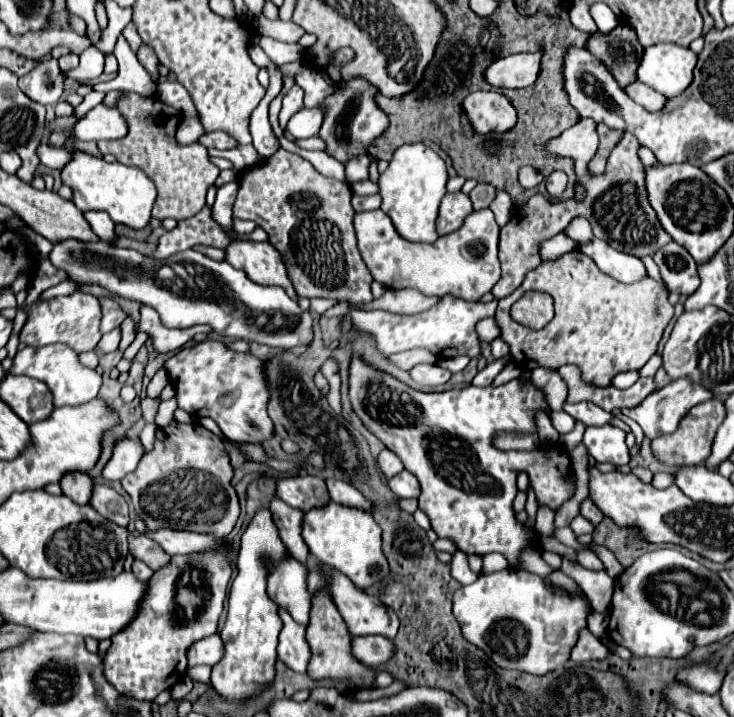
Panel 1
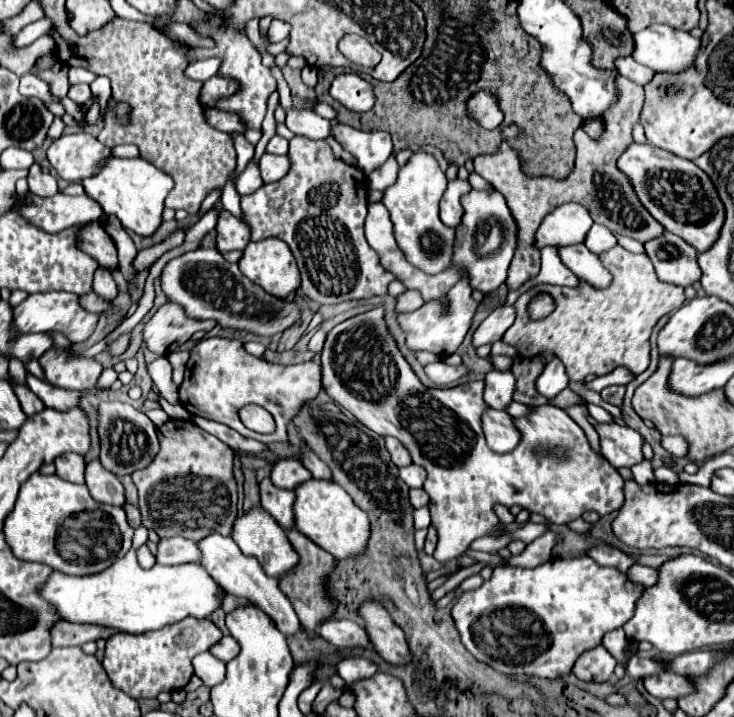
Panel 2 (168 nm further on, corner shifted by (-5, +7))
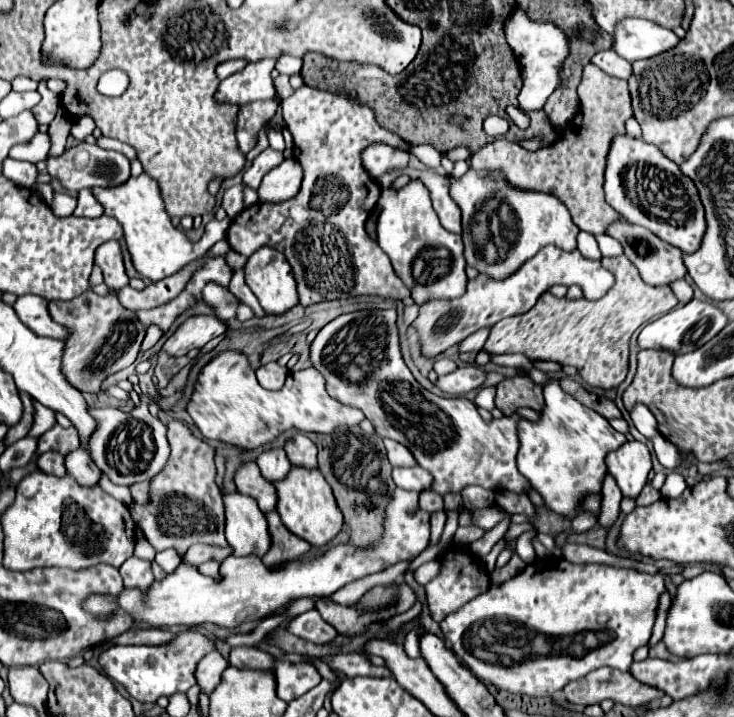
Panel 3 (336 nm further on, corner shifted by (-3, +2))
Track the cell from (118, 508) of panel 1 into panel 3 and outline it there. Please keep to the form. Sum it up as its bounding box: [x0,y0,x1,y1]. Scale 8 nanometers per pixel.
[65,449,101,485]

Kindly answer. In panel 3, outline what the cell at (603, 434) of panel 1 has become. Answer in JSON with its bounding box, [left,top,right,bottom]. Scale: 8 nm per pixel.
[607,441,651,497]

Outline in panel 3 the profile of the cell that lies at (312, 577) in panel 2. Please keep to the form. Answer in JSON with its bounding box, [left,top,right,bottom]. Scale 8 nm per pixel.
[263,511,311,569]

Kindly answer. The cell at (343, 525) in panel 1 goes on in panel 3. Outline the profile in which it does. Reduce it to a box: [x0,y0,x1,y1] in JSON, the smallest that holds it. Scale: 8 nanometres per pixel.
[275,467,343,547]

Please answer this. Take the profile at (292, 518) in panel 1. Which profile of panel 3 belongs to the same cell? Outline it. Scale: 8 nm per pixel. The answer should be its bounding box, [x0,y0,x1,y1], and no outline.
[235,463,277,513]

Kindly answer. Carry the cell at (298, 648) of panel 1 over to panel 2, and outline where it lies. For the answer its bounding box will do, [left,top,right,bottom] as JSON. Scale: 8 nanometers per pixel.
[199,534,301,636]

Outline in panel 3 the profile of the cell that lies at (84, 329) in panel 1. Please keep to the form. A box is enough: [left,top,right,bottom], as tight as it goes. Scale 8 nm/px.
[13,295,67,341]

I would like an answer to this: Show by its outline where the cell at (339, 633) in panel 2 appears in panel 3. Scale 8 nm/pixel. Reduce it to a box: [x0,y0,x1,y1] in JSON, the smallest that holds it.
[287,609,339,643]

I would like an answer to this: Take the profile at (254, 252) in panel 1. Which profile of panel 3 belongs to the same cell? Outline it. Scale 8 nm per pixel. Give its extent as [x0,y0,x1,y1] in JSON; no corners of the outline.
[243,247,299,315]

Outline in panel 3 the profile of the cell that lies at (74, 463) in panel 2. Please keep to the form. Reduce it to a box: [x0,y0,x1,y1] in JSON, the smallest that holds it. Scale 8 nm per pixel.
[37,453,67,477]

